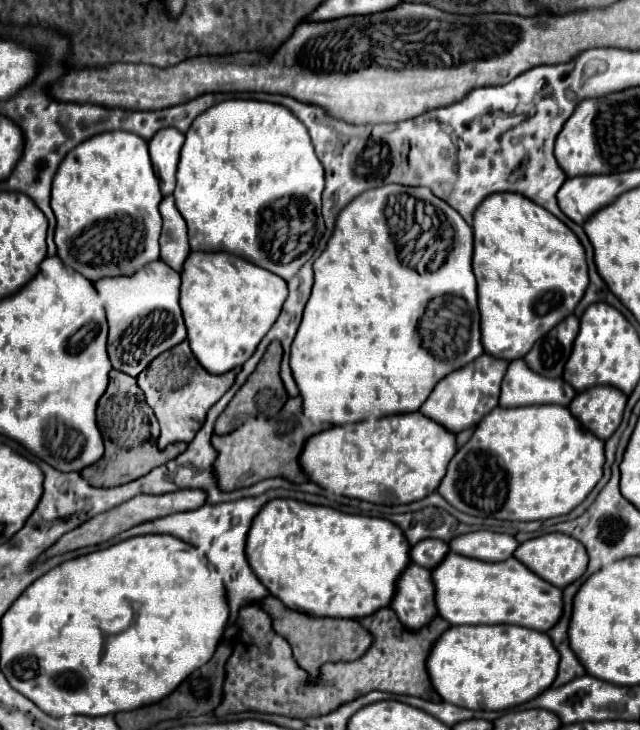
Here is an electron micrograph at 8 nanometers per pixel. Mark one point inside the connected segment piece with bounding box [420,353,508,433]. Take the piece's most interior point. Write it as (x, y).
(461, 399)

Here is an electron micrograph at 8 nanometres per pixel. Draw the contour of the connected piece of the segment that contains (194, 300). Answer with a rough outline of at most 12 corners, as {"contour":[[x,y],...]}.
{"contour":[[192,251],[190,349],[222,375],[252,357],[288,297],[234,253]]}

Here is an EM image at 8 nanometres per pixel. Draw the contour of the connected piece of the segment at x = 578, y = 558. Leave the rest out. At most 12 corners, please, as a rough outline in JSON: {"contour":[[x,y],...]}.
{"contour":[[562,533],[530,539],[514,557],[564,589],[582,577],[588,553]]}

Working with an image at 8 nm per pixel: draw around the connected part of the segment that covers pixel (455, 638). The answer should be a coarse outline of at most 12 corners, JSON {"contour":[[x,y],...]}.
{"contour":[[518,625],[450,627],[438,695],[504,711],[552,685],[558,653]]}

